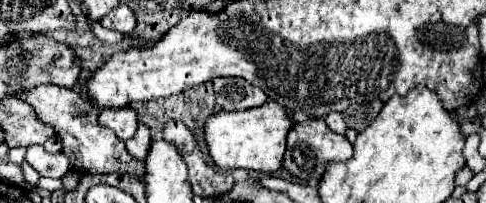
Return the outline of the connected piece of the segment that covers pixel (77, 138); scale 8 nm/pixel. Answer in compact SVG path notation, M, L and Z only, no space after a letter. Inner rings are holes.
M39 85L29 91L21 91L19 99L29 103L43 123L51 125L55 135L63 141L63 153L69 157L73 169L85 169L89 173L131 173L143 179L145 163L133 159L125 151L125 143L121 143L113 131L107 127L99 127L97 117L99 109L93 107L87 99L83 99L77 91L57 87L57 85Z

